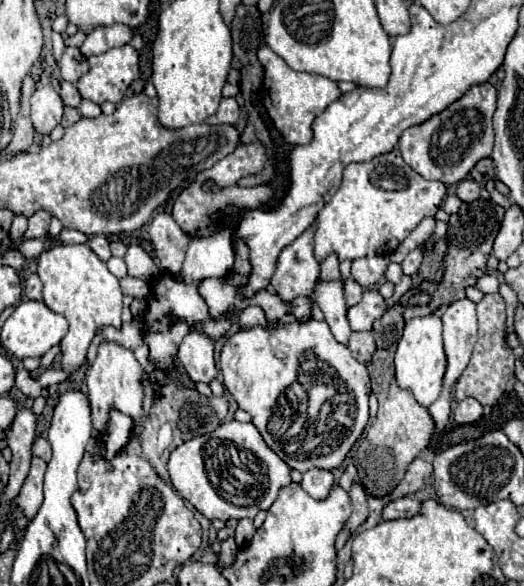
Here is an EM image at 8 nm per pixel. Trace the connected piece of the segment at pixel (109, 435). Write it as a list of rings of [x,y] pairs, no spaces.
[[[112,411],[110,413],[106,435],[98,435],[98,439],[106,443],[104,457],[112,459],[114,455],[118,455],[118,451],[122,447],[128,445],[130,437],[132,437],[132,427],[134,425],[132,425],[132,419],[128,415],[122,415],[120,411]]]

